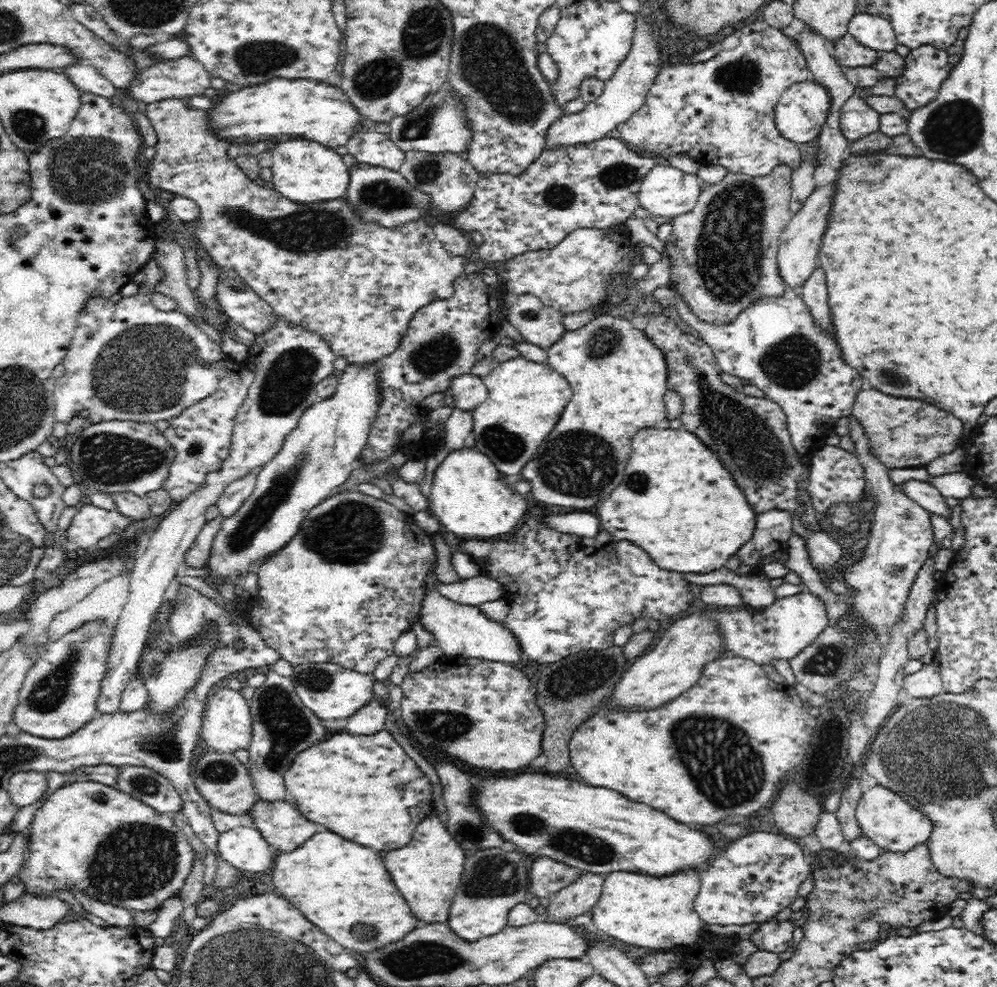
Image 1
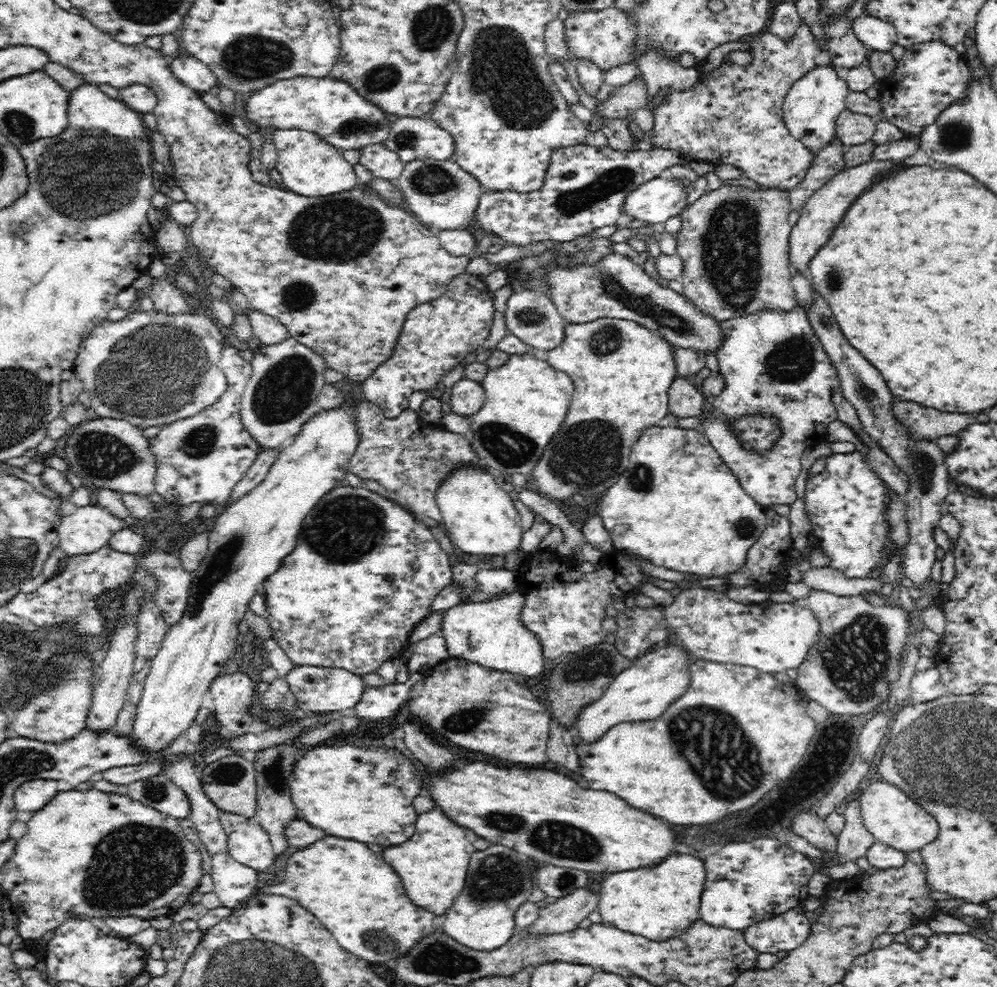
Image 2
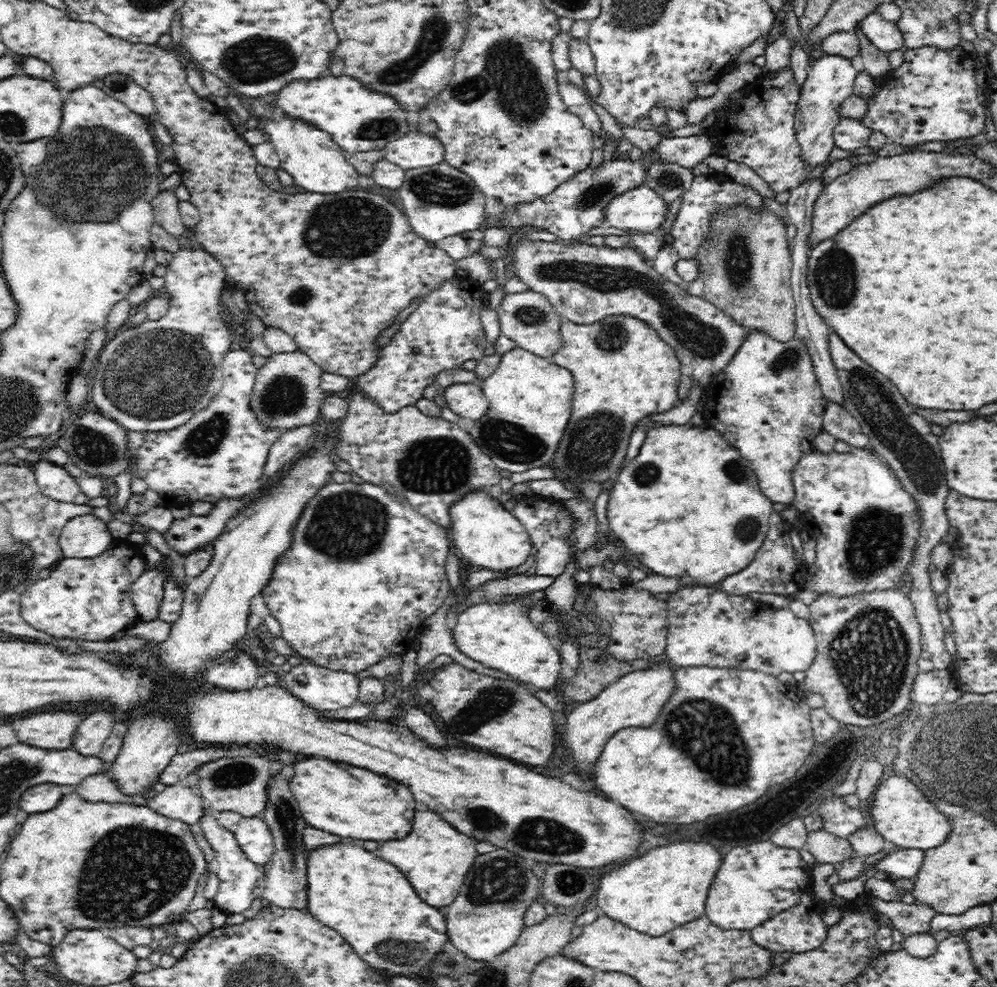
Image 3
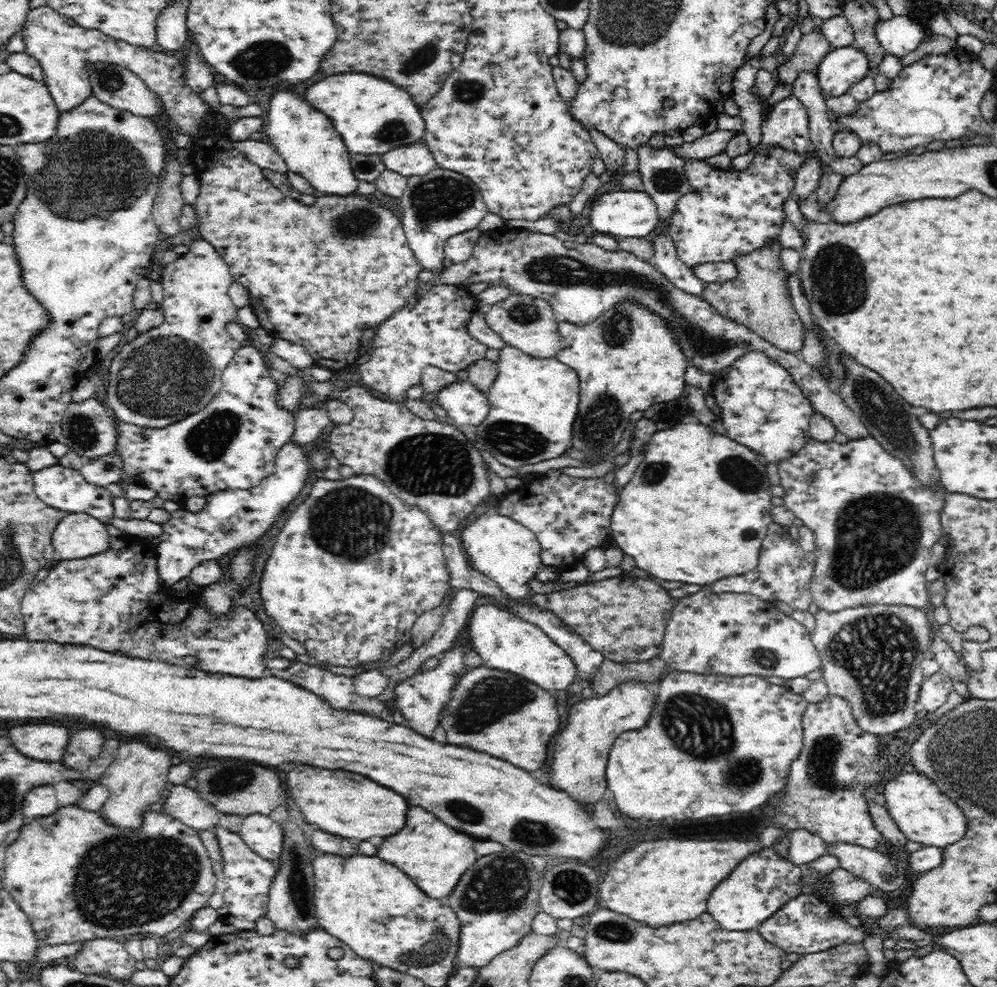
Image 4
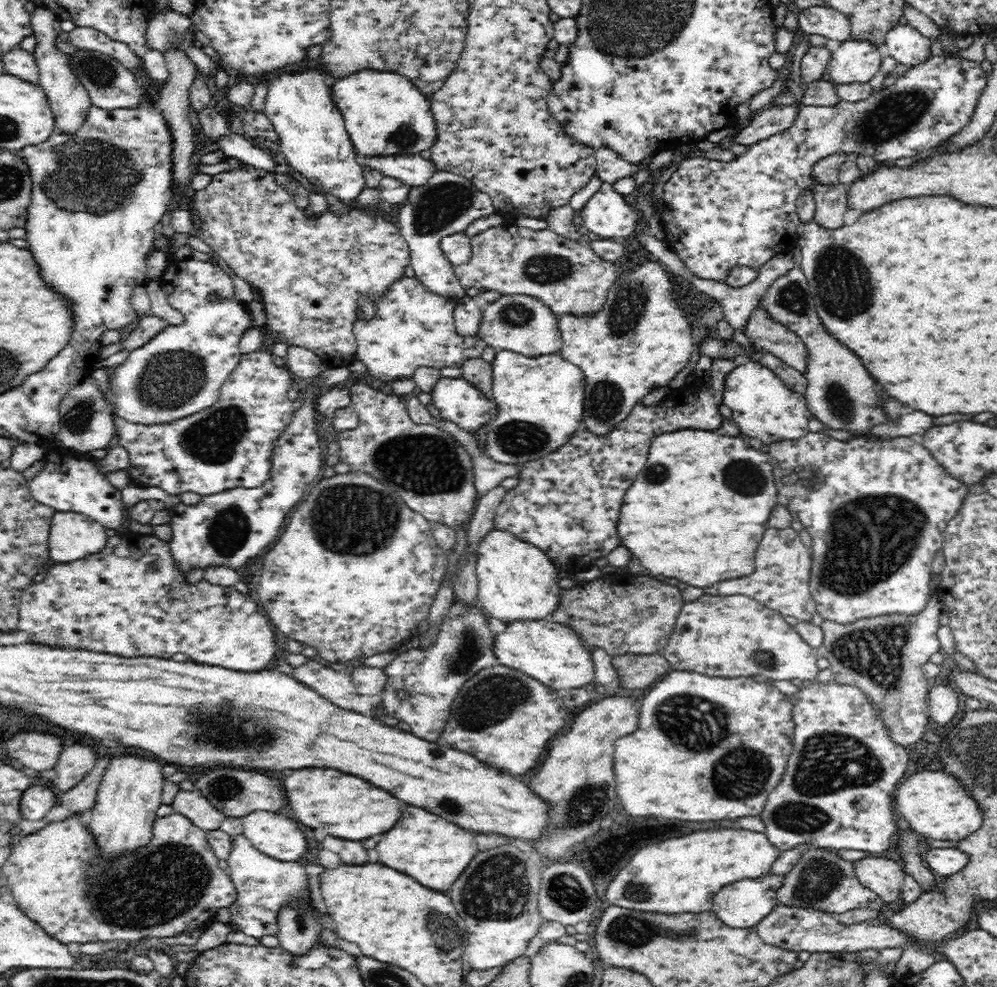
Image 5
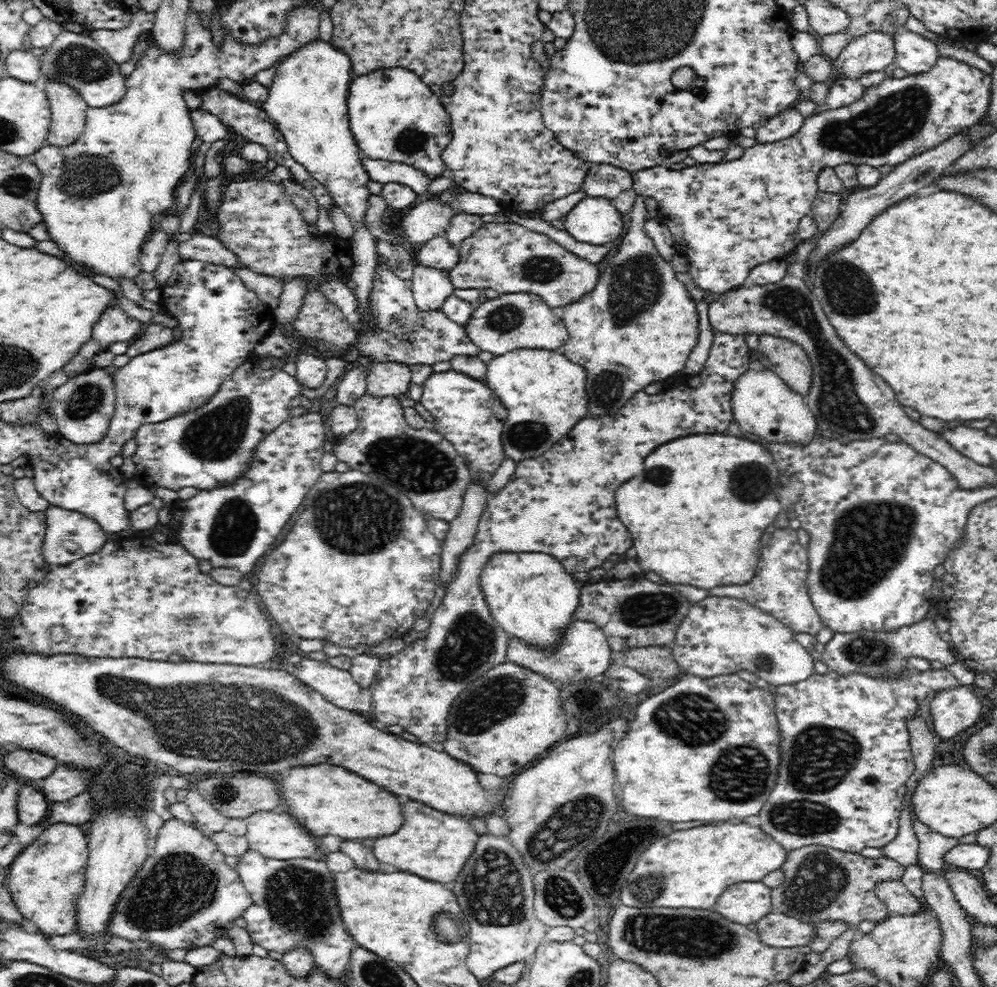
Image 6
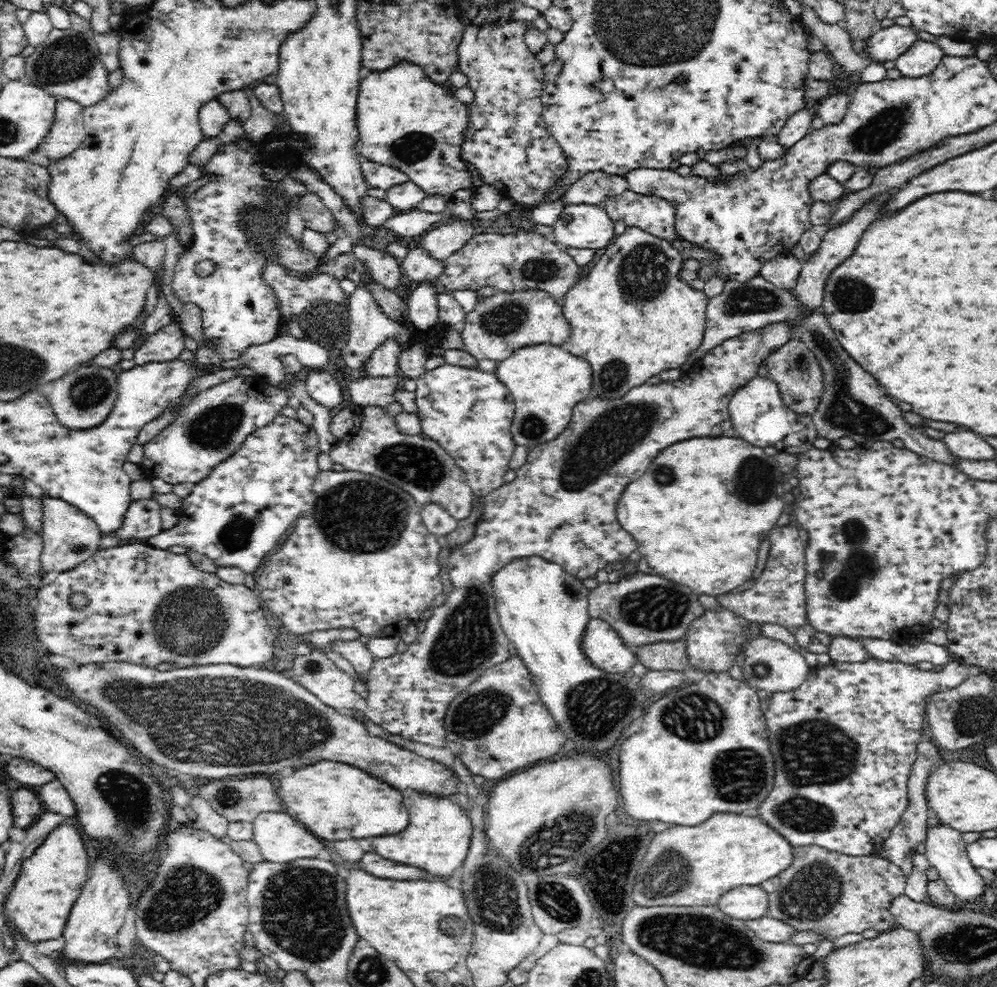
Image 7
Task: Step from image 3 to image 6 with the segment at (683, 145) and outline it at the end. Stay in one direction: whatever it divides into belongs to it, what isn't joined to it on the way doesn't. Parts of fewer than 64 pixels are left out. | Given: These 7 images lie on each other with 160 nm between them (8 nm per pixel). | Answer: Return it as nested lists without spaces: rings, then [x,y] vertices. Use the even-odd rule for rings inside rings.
[[[792,107],[770,121],[766,120],[764,125],[758,126],[755,139],[758,144],[785,140],[798,132],[804,120],[805,118],[801,116],[799,110]]]

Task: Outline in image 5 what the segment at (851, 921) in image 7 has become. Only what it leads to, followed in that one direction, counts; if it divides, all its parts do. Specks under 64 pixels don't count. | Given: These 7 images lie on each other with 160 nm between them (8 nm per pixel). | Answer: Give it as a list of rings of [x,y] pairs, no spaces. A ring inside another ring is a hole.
[[[805,850],[798,864],[786,874],[783,886],[779,888],[779,904],[812,908],[826,913],[842,913],[852,908],[880,910],[884,901],[872,889],[866,888],[856,877],[853,861],[842,859],[833,850]]]

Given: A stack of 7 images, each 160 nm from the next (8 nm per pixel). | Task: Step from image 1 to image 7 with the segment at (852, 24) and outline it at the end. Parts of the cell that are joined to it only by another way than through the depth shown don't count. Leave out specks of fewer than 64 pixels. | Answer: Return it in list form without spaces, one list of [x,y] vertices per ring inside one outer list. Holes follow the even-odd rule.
[[[916,40],[895,60],[895,67],[902,77],[926,76],[934,72],[944,55],[942,47],[935,42]]]

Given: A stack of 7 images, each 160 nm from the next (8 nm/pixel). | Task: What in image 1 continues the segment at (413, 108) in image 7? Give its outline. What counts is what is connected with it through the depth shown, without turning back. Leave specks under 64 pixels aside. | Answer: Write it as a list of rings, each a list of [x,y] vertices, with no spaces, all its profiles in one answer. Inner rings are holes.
[[[276,77],[268,82],[258,85],[249,85],[238,91],[232,91],[216,108],[210,112],[214,136],[222,143],[230,142],[260,142],[264,141],[269,145],[281,139],[296,138],[313,141],[323,146],[335,149],[345,146],[354,133],[358,133],[358,125],[366,121],[362,119],[360,112],[354,108],[344,94],[341,87],[331,82],[317,82],[312,79],[294,79]]]

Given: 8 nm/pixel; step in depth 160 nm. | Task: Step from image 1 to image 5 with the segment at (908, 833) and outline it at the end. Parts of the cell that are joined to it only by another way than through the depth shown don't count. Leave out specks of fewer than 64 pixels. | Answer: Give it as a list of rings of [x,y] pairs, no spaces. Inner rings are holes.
[[[944,772],[912,774],[897,784],[893,802],[910,828],[929,839],[960,841],[981,826],[981,812],[977,810],[976,802],[969,798],[966,790],[956,788],[956,780],[952,780],[952,776],[944,776]]]

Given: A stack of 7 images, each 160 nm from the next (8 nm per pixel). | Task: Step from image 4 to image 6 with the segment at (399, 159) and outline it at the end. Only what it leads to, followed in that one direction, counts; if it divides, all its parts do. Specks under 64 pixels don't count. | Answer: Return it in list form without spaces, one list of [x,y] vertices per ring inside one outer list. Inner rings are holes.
[[[363,156],[361,164],[369,175],[369,179],[382,185],[395,183],[410,187],[416,194],[427,191],[432,178],[424,173],[424,170],[416,169],[415,166],[401,164],[399,161],[374,160]]]

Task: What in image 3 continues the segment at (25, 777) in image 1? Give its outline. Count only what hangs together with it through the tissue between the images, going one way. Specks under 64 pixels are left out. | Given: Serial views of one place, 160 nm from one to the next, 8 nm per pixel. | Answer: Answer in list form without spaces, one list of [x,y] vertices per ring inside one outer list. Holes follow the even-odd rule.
[[[38,784],[27,788],[26,792],[20,796],[19,808],[29,815],[48,812],[62,800],[62,797],[59,784]]]

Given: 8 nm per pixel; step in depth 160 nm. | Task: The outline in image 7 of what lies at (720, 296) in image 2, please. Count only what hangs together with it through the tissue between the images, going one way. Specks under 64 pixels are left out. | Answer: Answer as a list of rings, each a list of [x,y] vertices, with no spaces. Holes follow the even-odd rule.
[[[792,338],[784,344],[772,349],[766,360],[769,378],[776,382],[788,408],[798,413],[812,415],[816,412],[817,401],[824,390],[824,382],[821,378],[820,362],[813,351],[808,350],[804,341],[800,338]]]

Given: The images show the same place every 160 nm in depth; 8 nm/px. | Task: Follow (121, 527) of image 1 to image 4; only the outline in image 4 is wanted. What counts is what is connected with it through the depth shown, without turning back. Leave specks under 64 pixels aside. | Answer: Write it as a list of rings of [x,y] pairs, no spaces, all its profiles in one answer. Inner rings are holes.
[[[68,513],[52,533],[59,560],[81,559],[109,549],[106,525],[84,513]]]

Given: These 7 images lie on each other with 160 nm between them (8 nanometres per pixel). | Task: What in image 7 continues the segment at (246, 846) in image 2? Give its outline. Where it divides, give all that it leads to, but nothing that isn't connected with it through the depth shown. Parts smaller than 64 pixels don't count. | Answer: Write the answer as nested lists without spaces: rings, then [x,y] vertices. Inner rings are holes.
[[[261,812],[252,822],[253,842],[260,847],[263,860],[284,864],[292,860],[316,858],[324,844],[312,836],[299,820],[286,812]]]

